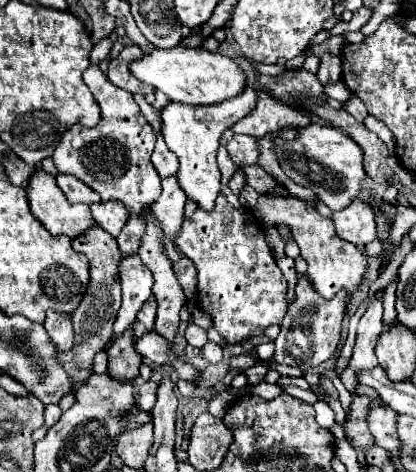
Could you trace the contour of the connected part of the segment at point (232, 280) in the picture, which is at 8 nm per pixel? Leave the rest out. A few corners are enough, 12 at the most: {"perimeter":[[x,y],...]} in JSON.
{"perimeter":[[224,195],[184,219],[200,307],[228,343],[284,319],[258,221]]}

